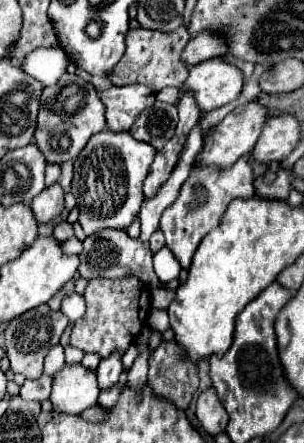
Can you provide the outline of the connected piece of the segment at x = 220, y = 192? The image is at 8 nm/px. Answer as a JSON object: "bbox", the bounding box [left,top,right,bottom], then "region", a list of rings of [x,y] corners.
{"bbox":[160,158,254,268],"region":[[[240,158],[232,168],[228,170],[218,170],[218,168],[210,168],[210,166],[196,166],[190,170],[188,180],[184,182],[178,198],[174,200],[172,206],[168,206],[162,214],[160,220],[160,230],[166,236],[166,246],[172,250],[172,254],[176,256],[176,260],[180,262],[182,268],[190,268],[192,264],[192,256],[200,244],[200,240],[220,224],[222,214],[226,212],[228,204],[236,198],[248,200],[252,198],[254,186],[252,186],[254,178],[252,178],[252,168],[248,158]]]}

